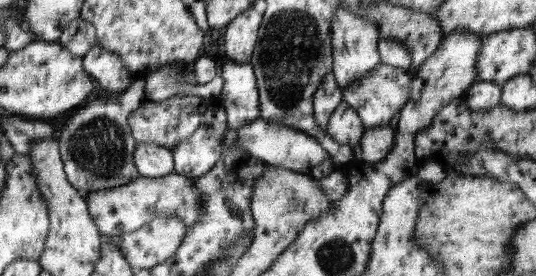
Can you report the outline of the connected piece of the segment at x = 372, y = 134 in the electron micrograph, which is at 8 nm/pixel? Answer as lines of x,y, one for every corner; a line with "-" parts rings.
392,125
368,127
359,144
352,147
355,158
375,163
385,158
393,148
395,128

